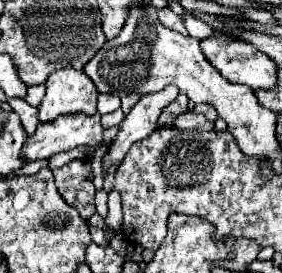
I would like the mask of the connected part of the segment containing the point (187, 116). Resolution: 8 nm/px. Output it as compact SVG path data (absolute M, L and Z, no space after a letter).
M186 111L186 113L180 113L174 117L174 127L178 129L200 129L200 131L212 131L214 129L214 123L208 121L206 117L194 113L194 111Z

